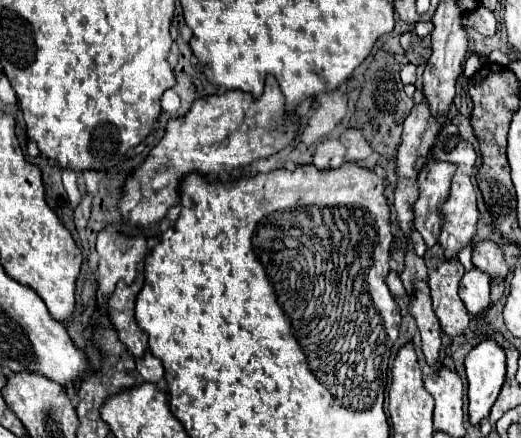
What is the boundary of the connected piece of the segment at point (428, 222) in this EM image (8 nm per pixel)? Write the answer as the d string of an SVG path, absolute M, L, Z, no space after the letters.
M430 162L418 176L420 198L416 202L416 230L422 234L428 248L438 242L440 236L440 206L448 198L450 180L454 176L456 166L448 162Z

